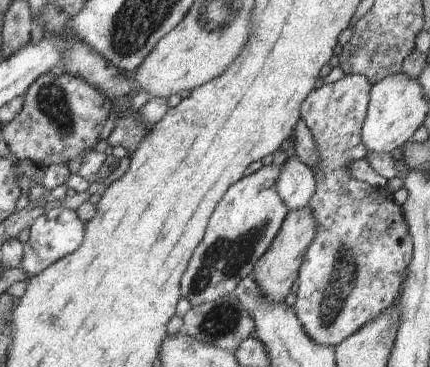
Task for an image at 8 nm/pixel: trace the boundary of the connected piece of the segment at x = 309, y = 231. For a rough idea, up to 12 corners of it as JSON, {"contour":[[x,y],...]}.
{"contour":[[309,204],[287,217],[253,279],[269,303],[290,294],[315,239]]}

